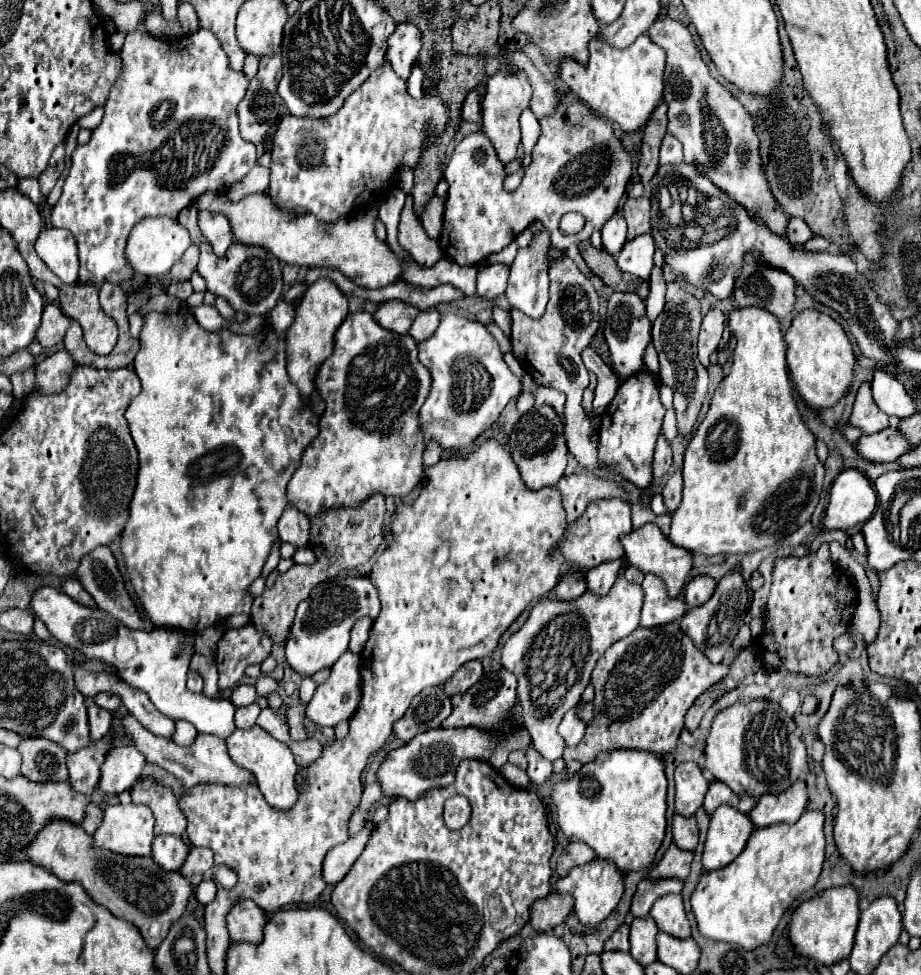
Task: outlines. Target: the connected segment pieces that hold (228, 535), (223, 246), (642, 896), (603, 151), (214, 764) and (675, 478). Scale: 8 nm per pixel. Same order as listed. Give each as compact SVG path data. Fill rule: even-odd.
M150 312L144 316L146 324L140 332L140 352L134 360L134 370L142 380L142 392L130 402L126 410L126 420L130 424L130 432L134 444L138 448L140 468L138 468L138 484L136 494L132 498L132 510L128 524L122 534L122 556L126 562L128 572L136 570L136 594L140 596L146 616L158 628L180 628L186 632L202 632L208 626L224 622L232 614L250 614L252 596L248 594L248 586L262 574L264 562L278 542L278 518L282 516L288 500L286 500L286 486L300 466L302 454L308 444L320 434L318 414L312 412L310 404L304 404L300 390L290 382L286 370L286 334L276 334L270 324L262 326L262 332L256 334L234 334L230 330L208 332L204 330L190 312Z
M202 210L198 214L198 226L204 232L204 236L210 240L214 250L228 250L228 246L234 242L234 234L232 234L230 222L220 212Z
M644 878L640 884L638 884L638 890L636 890L636 898L632 900L632 914L634 916L648 916L650 914L650 908L652 904L666 896L666 894L680 894L682 892L682 880L654 880L654 878Z
M558 80L556 86L560 86L556 88L556 112L540 118L542 134L534 146L524 180L514 192L504 190L502 182L506 172L482 132L468 134L454 148L444 170L450 188L440 246L456 264L468 266L486 260L516 240L516 236L536 220L550 232L552 246L566 250L574 242L588 240L594 230L600 230L616 214L620 198L632 178L632 158L622 148L620 138L616 138L612 122L598 118L588 106L572 100L564 82ZM476 152L484 152L484 158L476 160ZM568 212L580 212L586 218L584 230L574 236L566 236L558 230L560 218Z
M124 716L122 720L124 724L124 734L132 740L132 744L148 758L148 762L156 762L158 766L164 766L164 770L168 770L170 774L176 774L184 788L192 788L196 784L228 784L228 786L248 786L248 784L256 784L256 776L250 770L244 770L240 766L236 766L232 762L232 758L228 758L224 742L218 736L198 736L196 742L192 746L178 746L168 738L162 736L154 736L148 728L144 728L140 722L136 722L134 716Z
M680 470L670 476L670 480L666 482L662 490L662 496L664 496L664 504L668 506L668 510L674 512L678 504L682 502L682 472Z

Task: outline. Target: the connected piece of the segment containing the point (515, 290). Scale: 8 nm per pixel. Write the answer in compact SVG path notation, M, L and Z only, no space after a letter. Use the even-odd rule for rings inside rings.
M542 230L540 234L536 234L536 240L534 240L534 244L530 248L518 250L516 260L510 266L506 298L508 298L512 308L522 310L530 318L542 318L542 314L546 310L546 304L550 300L550 294L548 294L548 258L546 258L548 246L550 246L548 232Z

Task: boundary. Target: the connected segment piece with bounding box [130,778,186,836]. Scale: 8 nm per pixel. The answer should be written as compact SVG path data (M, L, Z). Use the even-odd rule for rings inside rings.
M146 778L136 782L130 788L134 804L146 804L154 812L154 832L156 834L172 834L182 836L186 830L186 816L178 806L176 794L166 786L160 786L154 778Z

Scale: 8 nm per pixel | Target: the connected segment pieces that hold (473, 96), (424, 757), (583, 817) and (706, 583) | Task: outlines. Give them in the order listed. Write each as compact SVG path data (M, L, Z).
M472 90L466 100L464 100L464 106L460 110L460 116L462 120L466 122L474 122L474 124L480 124L480 96L476 90Z
M432 728L420 732L408 744L392 750L380 764L376 776L378 784L382 786L384 796L388 798L412 798L416 800L424 790L436 786L452 784L456 766L462 758L476 758L476 760L490 760L494 748L498 746L498 738L484 734L476 728Z
M606 750L580 768L576 778L554 786L558 824L570 840L586 842L596 856L616 862L622 872L648 868L666 834L668 780L664 760L646 750Z
M694 576L684 588L684 598L690 608L708 602L716 590L716 580L712 576Z

